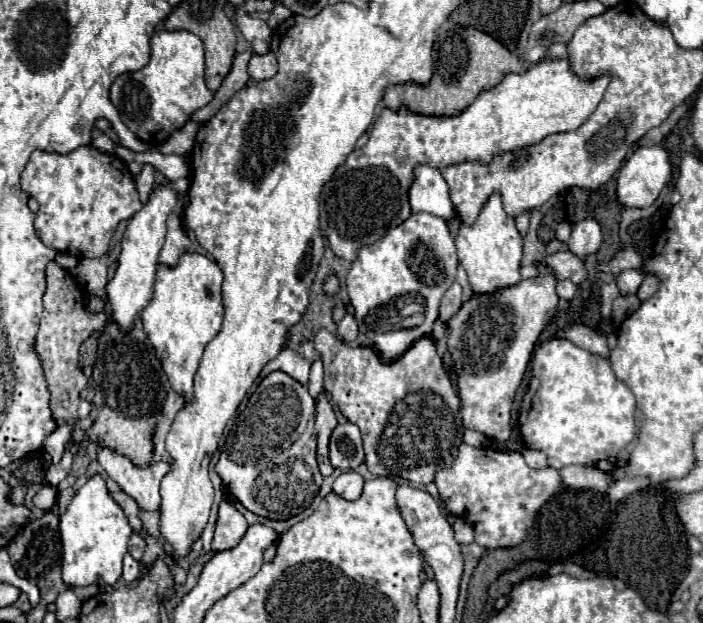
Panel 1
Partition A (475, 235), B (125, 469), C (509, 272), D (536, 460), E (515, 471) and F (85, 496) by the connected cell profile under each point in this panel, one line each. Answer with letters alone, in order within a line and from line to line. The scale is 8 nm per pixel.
A C
B
D
E
F

